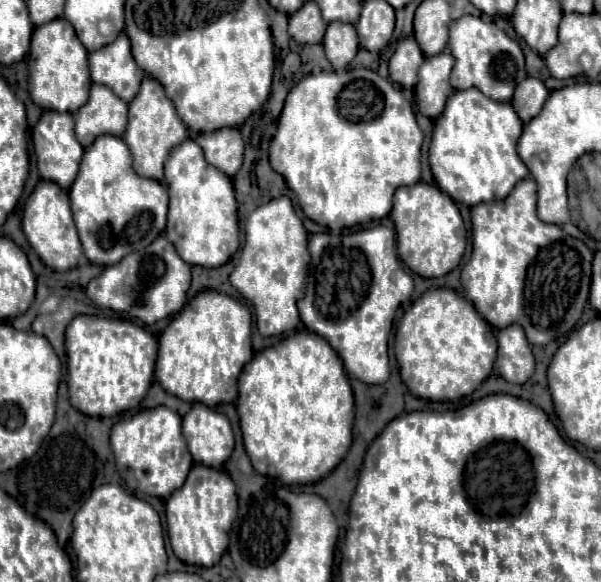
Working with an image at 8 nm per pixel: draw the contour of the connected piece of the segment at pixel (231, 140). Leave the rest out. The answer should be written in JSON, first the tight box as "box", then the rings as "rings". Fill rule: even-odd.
{"box":[195,129,243,177],"rings":[[[217,129],[213,133],[197,133],[195,143],[203,149],[207,163],[233,177],[243,163],[243,139],[239,129]]]}

